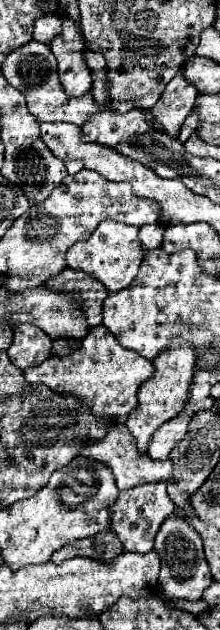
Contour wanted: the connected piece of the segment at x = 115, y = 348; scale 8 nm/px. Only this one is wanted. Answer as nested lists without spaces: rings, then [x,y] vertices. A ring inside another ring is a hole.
[[[98,325],[88,331],[82,339],[82,349],[68,357],[48,357],[40,365],[24,369],[24,379],[32,385],[46,385],[58,395],[72,395],[80,399],[88,411],[106,421],[118,421],[132,413],[138,405],[136,393],[142,381],[152,375],[152,363],[130,349],[122,349],[116,337],[104,327]]]

